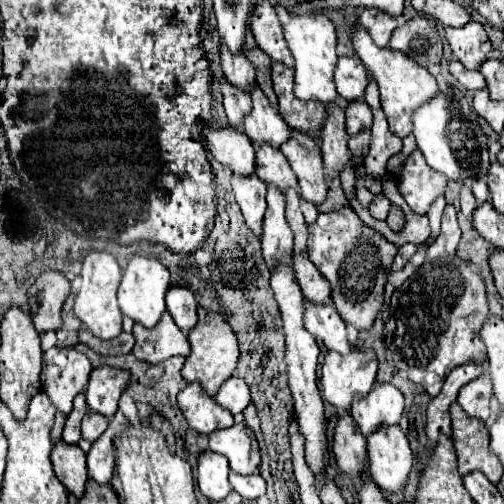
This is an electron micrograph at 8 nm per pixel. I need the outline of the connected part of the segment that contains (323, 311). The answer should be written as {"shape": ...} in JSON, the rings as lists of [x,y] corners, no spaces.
{"shape":[[[305,300],[303,324],[315,338],[323,340],[327,350],[335,350],[339,354],[351,352],[351,344],[347,342],[345,322],[335,310],[335,304],[331,300],[325,304],[315,304]]]}

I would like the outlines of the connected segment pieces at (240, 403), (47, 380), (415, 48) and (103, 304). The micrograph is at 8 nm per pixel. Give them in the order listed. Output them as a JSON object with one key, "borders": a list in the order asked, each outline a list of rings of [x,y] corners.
{"borders":[[[[231,376],[221,388],[219,392],[215,394],[215,400],[217,404],[221,404],[223,408],[227,408],[231,414],[239,414],[243,412],[251,398],[249,398],[249,386],[241,380],[241,378],[235,378]]],[[[55,346],[43,354],[43,392],[65,416],[73,408],[73,398],[85,388],[91,370],[89,358],[75,348]]],[[[415,16],[405,24],[397,26],[393,30],[389,46],[407,52],[411,58],[427,68],[431,64],[437,64],[443,56],[443,42],[437,30],[437,22],[425,16]]],[[[91,252],[83,260],[81,270],[83,286],[75,298],[75,314],[77,318],[101,340],[111,340],[121,334],[121,310],[117,304],[117,288],[121,282],[121,268],[113,254],[109,252]]]]}

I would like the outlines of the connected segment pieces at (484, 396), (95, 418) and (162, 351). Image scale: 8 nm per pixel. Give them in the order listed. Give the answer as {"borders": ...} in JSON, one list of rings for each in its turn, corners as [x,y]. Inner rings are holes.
{"borders":[[[[487,374],[479,376],[477,380],[465,384],[459,392],[457,402],[461,404],[461,408],[475,418],[487,420],[489,418],[489,400],[493,394],[493,384],[491,378]]],[[[89,410],[89,414],[83,418],[83,424],[81,424],[83,438],[87,438],[89,442],[95,442],[107,430],[107,424],[109,424],[107,416],[101,416],[99,412]]],[[[165,312],[163,318],[159,320],[159,324],[155,328],[145,328],[141,326],[139,322],[135,322],[133,326],[133,334],[135,334],[135,346],[131,350],[131,354],[139,360],[145,360],[145,362],[151,362],[151,364],[157,364],[157,362],[163,362],[171,356],[187,356],[191,352],[189,348],[189,342],[187,342],[187,336],[177,328],[177,324],[173,322],[171,314]],[[149,340],[153,342],[153,352],[147,354],[145,350],[141,350],[141,344]]]]}

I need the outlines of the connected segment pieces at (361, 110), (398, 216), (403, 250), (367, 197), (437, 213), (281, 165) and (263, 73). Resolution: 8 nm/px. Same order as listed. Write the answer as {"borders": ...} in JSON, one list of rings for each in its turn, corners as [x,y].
{"borders":[[[[355,100],[345,106],[345,128],[349,136],[357,134],[361,128],[371,126],[371,122],[373,122],[371,108],[367,106],[365,100]]],[[[391,208],[389,216],[387,216],[387,224],[389,224],[391,230],[401,232],[403,226],[405,226],[405,214],[403,214],[403,210],[401,208]]],[[[405,244],[405,246],[401,246],[399,248],[399,252],[397,252],[397,256],[395,256],[395,262],[393,262],[393,268],[391,268],[391,272],[395,272],[395,270],[399,270],[399,268],[403,268],[409,260],[411,260],[411,256],[417,252],[417,244]]],[[[363,178],[356,179],[356,198],[363,206],[369,206],[373,200],[373,193],[365,187]]],[[[439,196],[433,204],[431,204],[431,208],[429,208],[429,212],[427,212],[427,218],[429,218],[429,222],[431,222],[431,238],[437,238],[437,234],[439,234],[439,226],[441,226],[441,216],[443,216],[443,208],[445,208],[445,196]]],[[[261,144],[257,148],[257,162],[255,174],[265,180],[267,184],[275,184],[279,190],[297,188],[297,176],[289,166],[289,160],[283,156],[281,150],[273,148],[271,144]]],[[[257,46],[251,48],[251,50],[247,50],[247,58],[255,64],[255,70],[257,70],[257,84],[259,84],[259,88],[265,90],[265,96],[269,98],[271,106],[277,108],[277,96],[275,96],[273,86],[271,86],[271,58],[269,58],[263,50],[259,50]]]]}

